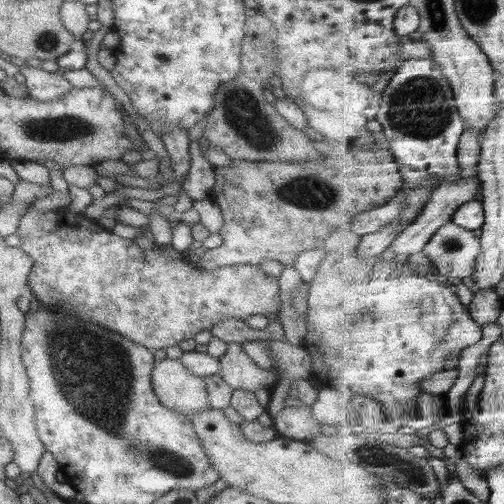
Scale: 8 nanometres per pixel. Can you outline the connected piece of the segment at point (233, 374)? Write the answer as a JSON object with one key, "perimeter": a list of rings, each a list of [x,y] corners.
{"perimeter":[[[229,342],[226,352],[218,358],[220,362],[218,375],[232,388],[253,392],[265,388],[269,392],[275,388],[279,375],[273,368],[263,370],[251,358],[247,357],[240,344]]]}

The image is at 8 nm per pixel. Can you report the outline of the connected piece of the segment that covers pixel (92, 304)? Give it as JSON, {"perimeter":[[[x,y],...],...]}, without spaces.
{"perimeter":[[[33,202],[28,205],[24,216],[20,219],[19,225],[17,226],[17,234],[21,238],[21,245],[17,246],[24,254],[29,255],[33,260],[31,271],[27,280],[27,288],[31,291],[32,297],[39,302],[40,307],[47,307],[47,309],[59,309],[65,313],[69,313],[71,316],[77,316],[81,320],[91,320],[95,324],[101,324],[105,328],[115,328],[117,334],[125,336],[128,340],[131,340],[134,344],[139,344],[149,350],[165,349],[166,347],[178,346],[179,342],[183,340],[193,339],[193,336],[201,330],[211,330],[213,324],[219,320],[227,318],[237,318],[245,320],[245,317],[253,314],[262,314],[265,316],[279,312],[278,302],[279,289],[278,279],[272,278],[267,274],[263,273],[262,270],[257,266],[249,265],[230,265],[222,268],[215,268],[213,271],[201,271],[196,267],[193,267],[188,262],[188,257],[183,255],[180,259],[170,260],[160,254],[157,251],[142,250],[133,242],[133,240],[119,238],[112,234],[111,231],[98,226],[97,223],[91,219],[87,219],[85,216],[74,216],[73,214],[67,213],[63,208],[57,210],[51,210],[41,214],[31,208]]]}

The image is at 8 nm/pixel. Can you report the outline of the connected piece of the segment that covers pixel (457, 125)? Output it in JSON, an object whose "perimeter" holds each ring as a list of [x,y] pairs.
{"perimeter":[[[433,58],[403,61],[381,93],[380,103],[371,110],[368,121],[387,134],[388,146],[400,164],[437,174],[441,181],[462,180],[458,146],[467,122],[459,112],[450,80]]]}

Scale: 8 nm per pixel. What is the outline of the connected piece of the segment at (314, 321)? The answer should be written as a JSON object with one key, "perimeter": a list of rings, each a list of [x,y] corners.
{"perimeter":[[[341,250],[341,251],[326,251],[325,257],[321,260],[319,267],[316,269],[315,276],[308,283],[309,289],[307,292],[307,312],[305,312],[305,318],[307,322],[307,330],[302,339],[303,344],[301,347],[309,353],[311,357],[311,372],[312,379],[317,384],[326,384],[333,386],[333,388],[350,388],[355,394],[360,405],[364,404],[368,397],[375,398],[375,400],[381,400],[383,406],[387,406],[387,416],[399,424],[407,425],[409,420],[417,420],[418,408],[417,408],[417,396],[423,392],[421,389],[421,380],[433,376],[433,374],[439,374],[445,368],[445,362],[449,360],[449,356],[453,354],[461,354],[461,352],[469,351],[472,345],[478,344],[484,336],[484,328],[470,314],[470,309],[461,304],[461,300],[457,297],[457,294],[453,292],[451,287],[447,285],[441,285],[441,283],[435,280],[429,280],[429,278],[419,278],[419,276],[405,276],[403,266],[399,266],[399,263],[386,261],[377,256],[376,258],[370,258],[365,260],[358,256],[357,250]]]}

